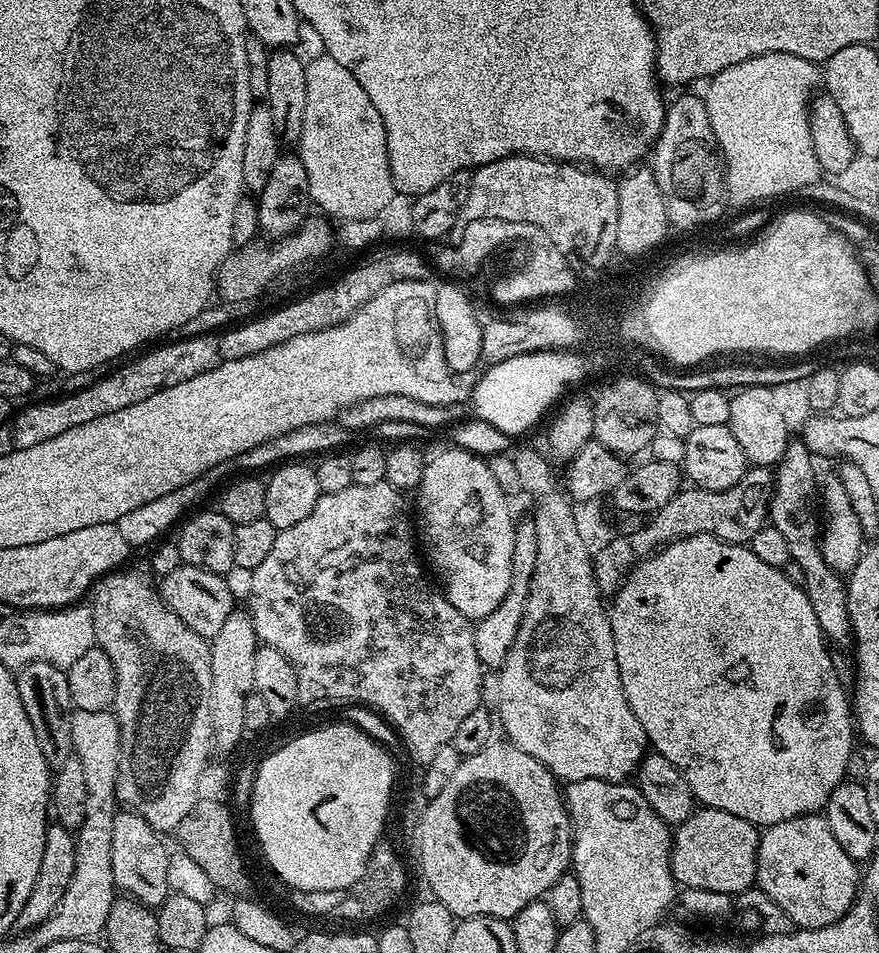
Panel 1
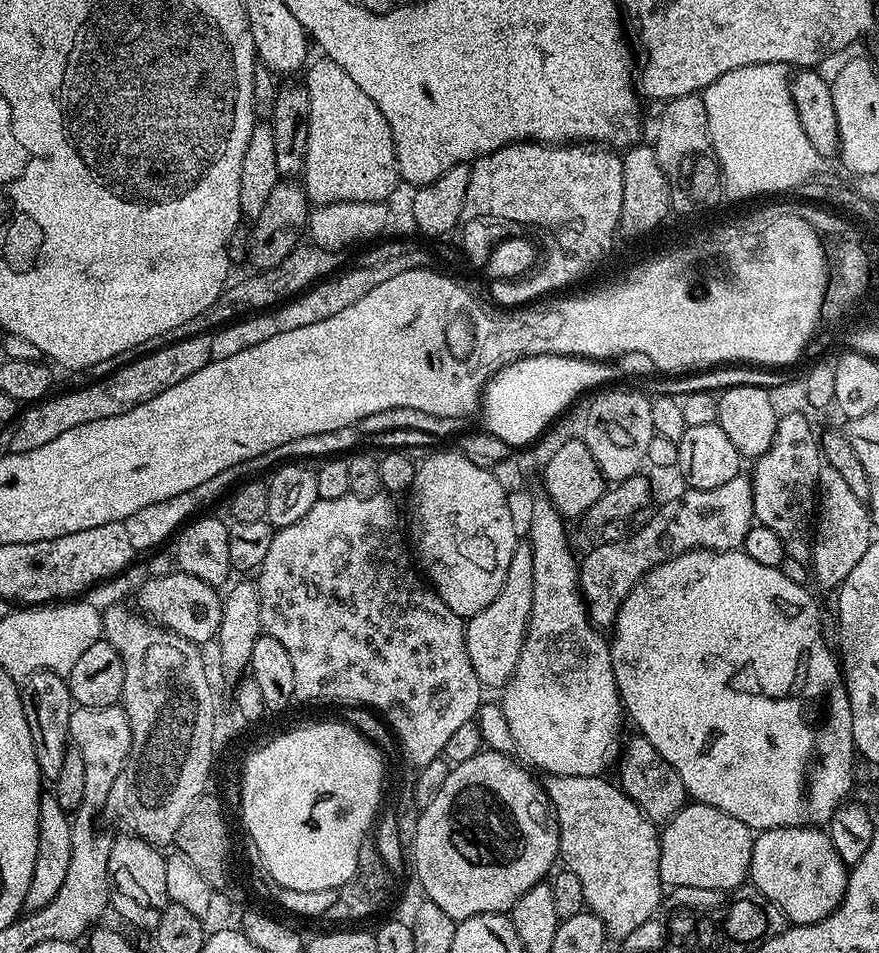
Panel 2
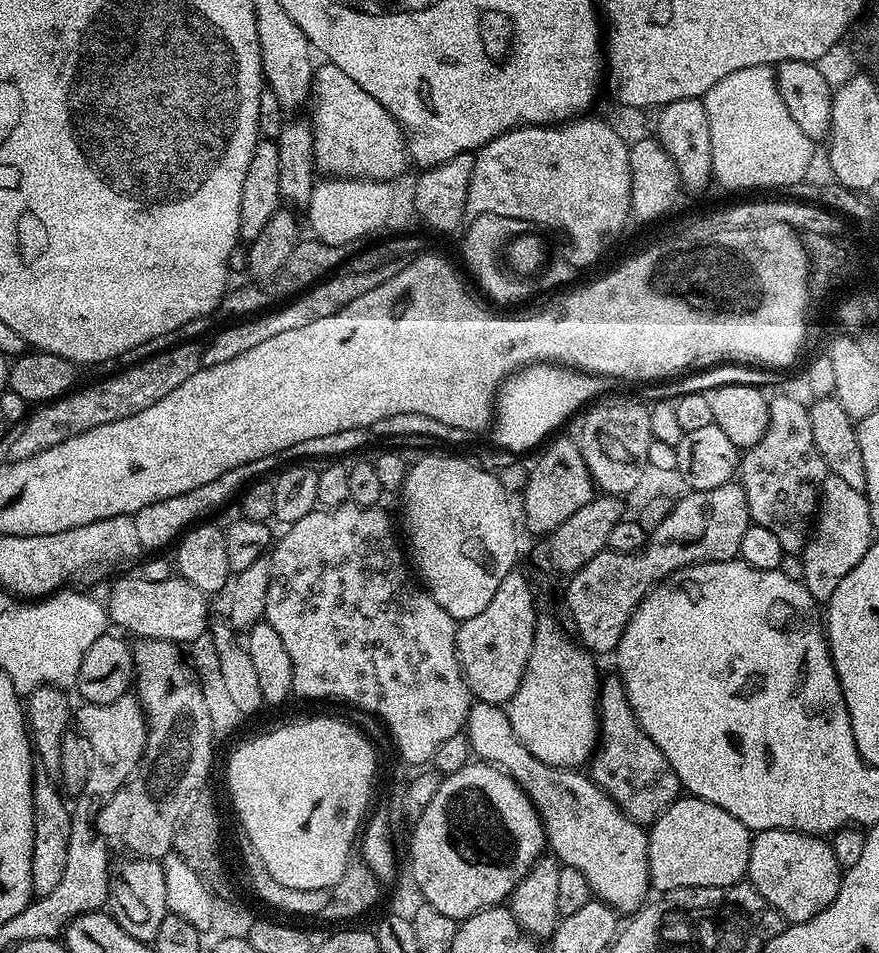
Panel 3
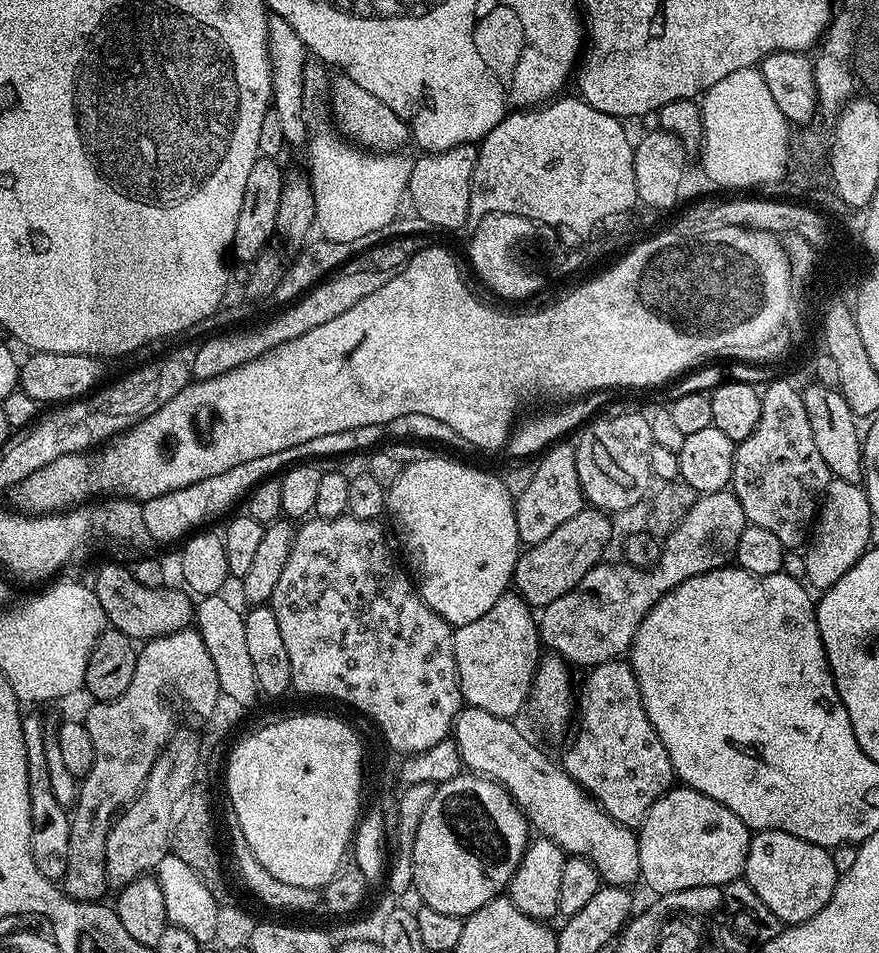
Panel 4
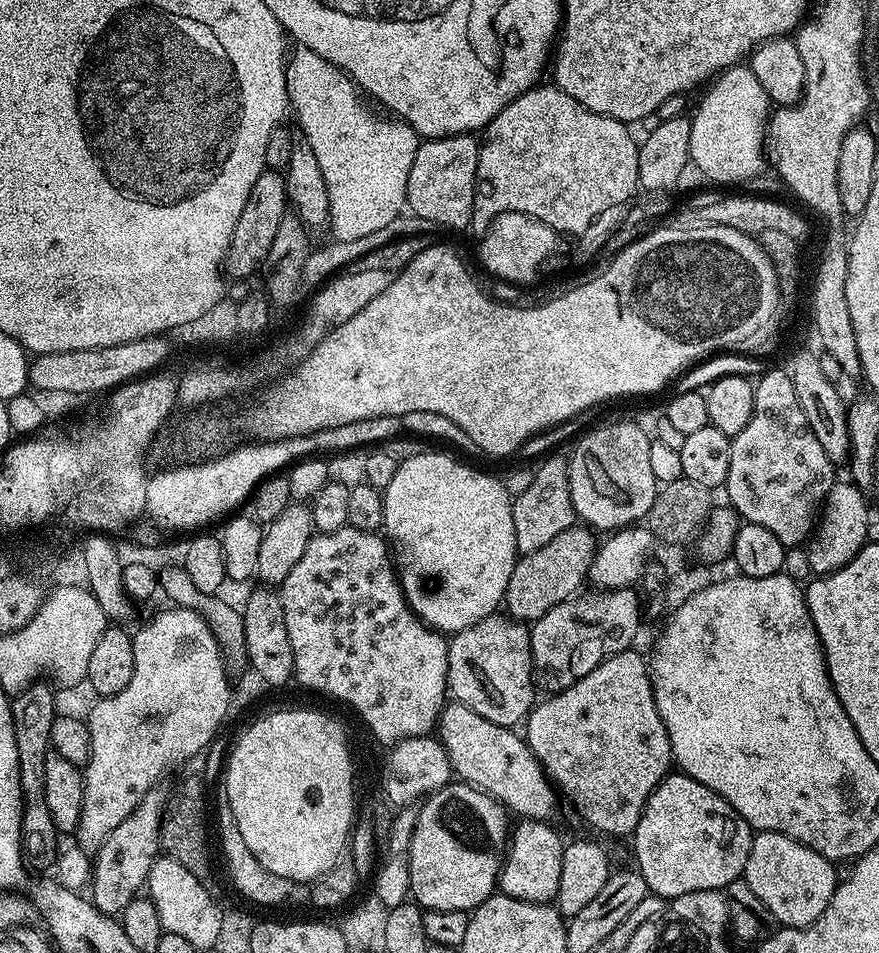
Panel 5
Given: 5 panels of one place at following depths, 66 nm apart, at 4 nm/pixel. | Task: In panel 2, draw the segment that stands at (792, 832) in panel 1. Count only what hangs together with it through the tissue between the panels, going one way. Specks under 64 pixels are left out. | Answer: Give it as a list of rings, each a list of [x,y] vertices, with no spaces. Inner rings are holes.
[[[816,826],[771,828],[752,842],[750,883],[786,914],[793,925],[817,924],[844,901],[849,865],[838,858],[827,831]]]

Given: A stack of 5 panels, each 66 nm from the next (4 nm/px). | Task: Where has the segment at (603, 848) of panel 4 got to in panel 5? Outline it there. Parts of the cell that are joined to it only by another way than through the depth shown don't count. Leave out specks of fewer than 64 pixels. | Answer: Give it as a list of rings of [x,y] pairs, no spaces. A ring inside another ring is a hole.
[[[459,702],[445,703],[438,721],[438,739],[452,763],[453,773],[463,783],[472,784],[498,803],[509,813],[525,820],[551,821],[556,812],[558,792],[551,780],[544,775],[544,767],[519,731],[495,725],[476,714],[470,706]]]

